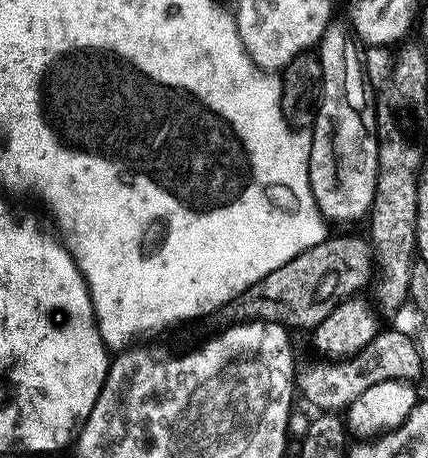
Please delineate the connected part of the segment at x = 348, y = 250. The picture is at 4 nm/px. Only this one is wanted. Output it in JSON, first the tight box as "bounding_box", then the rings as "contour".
{"bounding_box":[248,235,376,325],"contour":[[[334,235],[321,239],[316,245],[312,245],[308,249],[304,249],[304,253],[300,253],[292,261],[288,261],[284,265],[280,265],[280,269],[272,269],[272,273],[268,273],[260,281],[253,283],[248,292],[248,300],[250,299],[250,311],[256,318],[262,319],[263,324],[280,323],[289,324],[289,319],[303,319],[306,323],[317,325],[324,321],[324,317],[328,317],[328,313],[332,313],[332,309],[336,309],[336,305],[340,305],[345,299],[353,299],[359,293],[371,286],[376,279],[376,252],[369,240],[358,235]]]}

